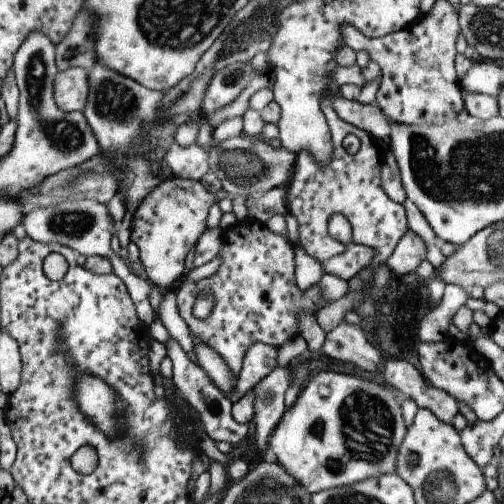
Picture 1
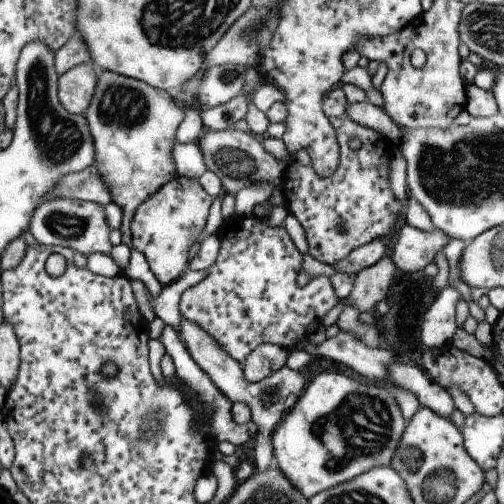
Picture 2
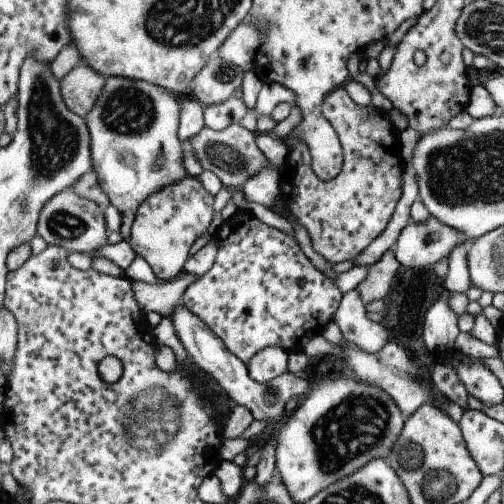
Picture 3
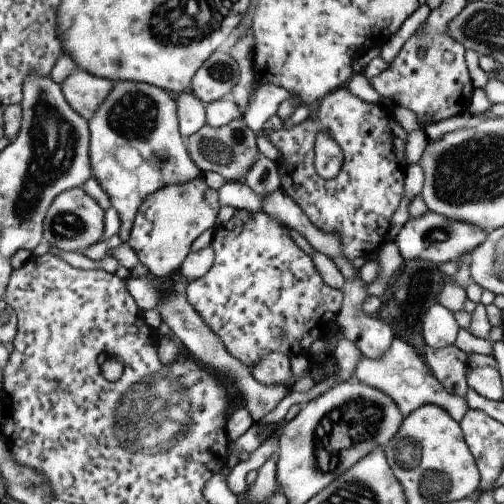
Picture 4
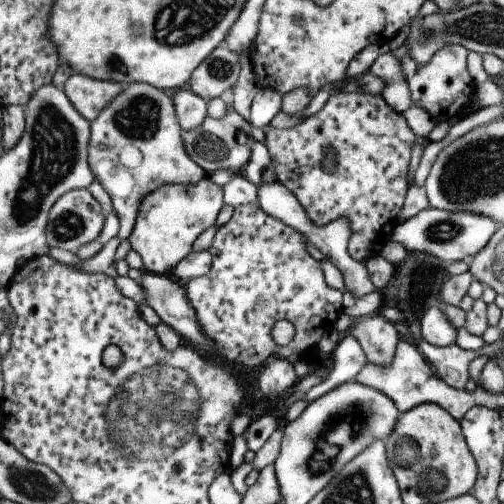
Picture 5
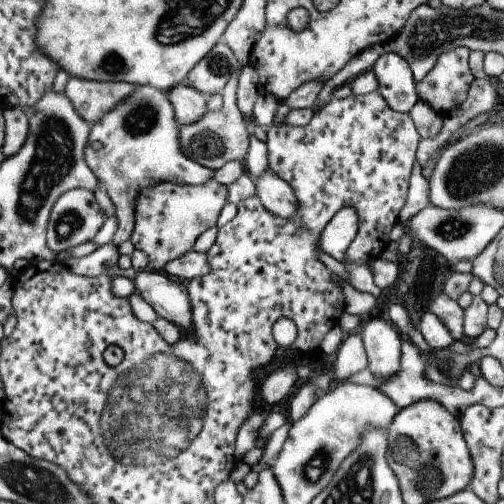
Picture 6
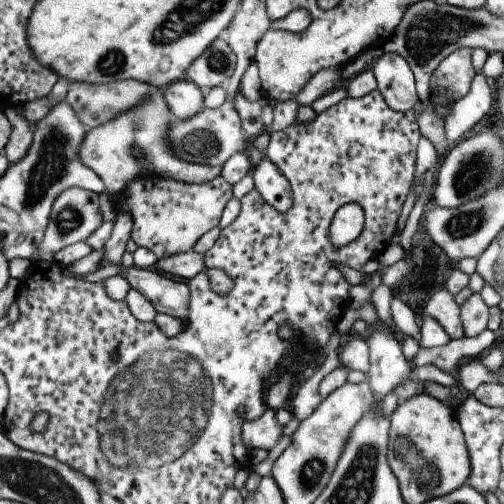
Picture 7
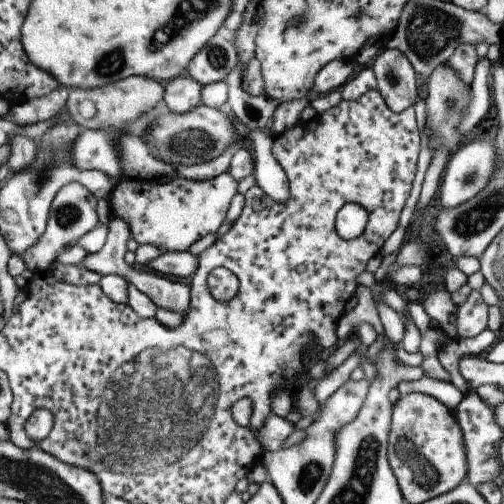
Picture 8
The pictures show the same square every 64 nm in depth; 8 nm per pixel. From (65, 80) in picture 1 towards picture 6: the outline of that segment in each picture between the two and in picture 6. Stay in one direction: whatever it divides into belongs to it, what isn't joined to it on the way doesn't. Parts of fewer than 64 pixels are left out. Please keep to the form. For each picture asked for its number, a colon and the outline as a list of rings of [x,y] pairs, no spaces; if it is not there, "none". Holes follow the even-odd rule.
2: [[[91,62],[75,66],[59,76],[59,102],[77,116],[83,116],[91,106],[97,90],[97,70]]]
3: [[[77,64],[61,82],[61,98],[65,106],[75,112],[77,116],[85,118],[89,110],[97,104],[97,98],[101,96],[105,88],[105,76],[97,74],[87,64]]]
4: [[[77,68],[59,86],[63,88],[69,108],[73,108],[73,112],[77,112],[83,120],[89,120],[107,102],[113,82]]]
5: [[[75,72],[63,84],[63,92],[73,108],[77,108],[77,112],[81,112],[81,116],[85,116],[89,122],[95,122],[105,112],[105,106],[109,106],[113,96],[117,96],[121,90],[123,84],[93,80]]]
6: [[[71,78],[63,94],[71,100],[81,118],[91,126],[101,122],[101,118],[105,118],[113,106],[121,104],[135,90],[137,86],[129,82],[89,82]]]

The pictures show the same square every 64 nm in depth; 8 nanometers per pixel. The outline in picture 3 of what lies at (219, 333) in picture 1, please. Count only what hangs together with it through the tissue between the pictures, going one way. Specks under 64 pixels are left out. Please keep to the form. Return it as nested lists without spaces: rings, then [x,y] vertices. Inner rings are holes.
[[[237,210],[217,228],[213,244],[217,246],[213,266],[187,286],[181,304],[197,314],[243,364],[265,348],[303,352],[305,344],[321,336],[325,324],[333,320],[343,294],[311,266],[285,232]]]

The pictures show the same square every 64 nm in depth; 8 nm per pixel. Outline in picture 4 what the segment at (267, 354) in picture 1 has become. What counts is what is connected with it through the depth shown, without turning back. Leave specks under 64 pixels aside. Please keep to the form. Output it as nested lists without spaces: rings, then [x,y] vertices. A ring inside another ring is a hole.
[[[269,354],[259,364],[251,368],[251,376],[261,386],[279,386],[279,384],[291,384],[295,382],[295,376],[291,374],[291,360],[283,354]]]

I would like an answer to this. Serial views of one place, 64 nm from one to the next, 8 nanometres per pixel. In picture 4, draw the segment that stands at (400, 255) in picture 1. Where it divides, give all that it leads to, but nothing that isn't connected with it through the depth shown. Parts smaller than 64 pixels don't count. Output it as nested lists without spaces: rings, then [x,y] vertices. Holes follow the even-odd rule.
[[[427,210],[423,216],[407,220],[403,224],[403,228],[395,234],[393,244],[401,252],[403,262],[413,262],[417,258],[423,262],[443,266],[447,262],[457,262],[461,256],[469,256],[481,242],[485,242],[485,238],[487,238],[487,230],[483,230],[483,228],[477,228],[477,226],[465,224],[465,222],[453,222],[441,214]]]

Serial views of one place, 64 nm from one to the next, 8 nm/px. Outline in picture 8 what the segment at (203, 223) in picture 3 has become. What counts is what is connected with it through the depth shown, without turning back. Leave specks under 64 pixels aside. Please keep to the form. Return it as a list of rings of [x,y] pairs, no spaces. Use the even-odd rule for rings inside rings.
[[[223,172],[213,180],[175,178],[171,182],[145,182],[121,178],[107,200],[111,204],[113,218],[127,222],[131,238],[139,246],[151,244],[159,248],[159,252],[187,252],[191,244],[203,236],[215,234],[225,222],[231,200],[237,194],[237,186],[239,182],[229,172]]]

